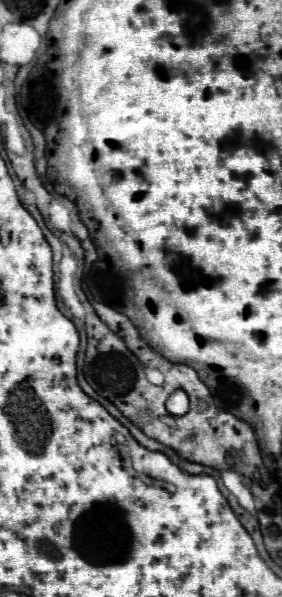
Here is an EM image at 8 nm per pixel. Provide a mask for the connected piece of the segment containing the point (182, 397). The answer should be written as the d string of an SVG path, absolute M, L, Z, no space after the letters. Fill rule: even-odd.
M175 390L169 398L167 398L167 412L171 416L183 416L189 410L189 396L183 390Z

